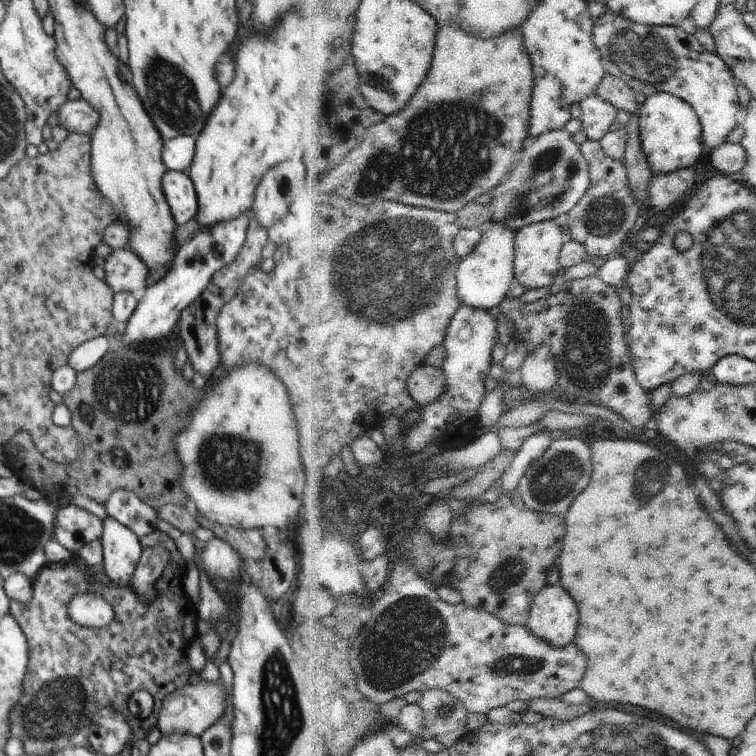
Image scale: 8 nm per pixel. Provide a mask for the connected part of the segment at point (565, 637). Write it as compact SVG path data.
M561 582L548 585L536 597L527 626L553 647L570 646L578 634L580 608Z

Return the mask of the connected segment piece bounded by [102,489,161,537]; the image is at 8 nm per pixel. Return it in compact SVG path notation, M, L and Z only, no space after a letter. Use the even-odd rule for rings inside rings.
M118 489L102 506L108 515L127 526L139 537L145 537L155 531L156 522L161 521L156 508L144 503L128 489Z

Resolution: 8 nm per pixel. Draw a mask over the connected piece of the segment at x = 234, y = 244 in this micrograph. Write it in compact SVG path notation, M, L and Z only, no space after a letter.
M246 214L233 221L219 222L206 229L200 227L190 244L182 246L180 252L176 251L172 270L167 271L154 284L146 286L146 294L138 301L136 310L122 327L120 338L124 345L132 342L158 342L162 338L168 338L178 323L180 312L186 306L188 309L194 306L192 302L210 284L213 274L235 261L246 242L250 221L250 215Z

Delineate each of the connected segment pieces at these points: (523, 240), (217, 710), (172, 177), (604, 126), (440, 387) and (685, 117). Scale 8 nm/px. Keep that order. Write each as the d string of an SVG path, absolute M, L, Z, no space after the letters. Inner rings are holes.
M544 221L534 223L519 231L517 238L517 283L522 284L528 290L538 290L544 286L552 286L562 270L561 256L565 248L564 229L556 222Z
M200 681L199 684L188 684L164 697L157 728L163 736L178 733L200 737L218 718L224 714L224 688L221 681Z
M166 172L164 176L164 194L172 206L177 224L186 224L197 215L197 194L189 176L180 172ZM166 190L166 192L164 192Z
M598 93L581 102L585 132L592 141L602 141L618 120L618 107Z
M422 365L410 377L409 389L420 406L434 404L440 400L449 390L445 368Z
M672 93L649 97L640 110L644 152L658 177L698 166L704 156L703 126L698 111L688 101Z

